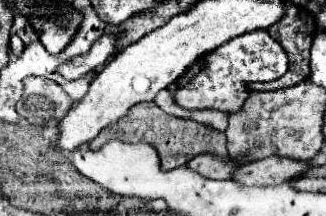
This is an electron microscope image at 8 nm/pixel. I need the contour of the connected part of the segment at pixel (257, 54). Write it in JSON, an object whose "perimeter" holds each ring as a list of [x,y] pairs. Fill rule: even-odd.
{"perimeter":[[[249,32],[249,36],[237,36],[229,40],[229,44],[223,44],[213,54],[205,56],[205,68],[201,74],[193,76],[193,80],[183,82],[175,94],[175,102],[183,108],[217,108],[223,112],[239,110],[241,102],[249,96],[247,84],[257,80],[277,80],[287,72],[287,54],[279,46],[277,40],[273,40],[267,32]],[[263,72],[273,72],[269,78],[261,78]]]}

